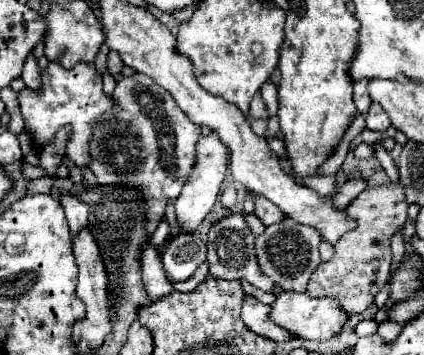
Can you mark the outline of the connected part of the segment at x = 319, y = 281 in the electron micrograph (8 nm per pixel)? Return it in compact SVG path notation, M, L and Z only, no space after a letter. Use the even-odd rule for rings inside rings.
M388 182L376 188L366 188L358 198L354 198L344 214L352 220L356 220L356 228L352 232L346 232L338 244L334 246L334 256L326 262L322 262L316 272L312 272L306 294L308 296L332 296L334 300L344 306L344 312L350 316L362 314L370 302L374 302L374 296L384 288L390 274L390 236L404 226L406 222L406 210L408 202L404 196L404 186L400 182Z

